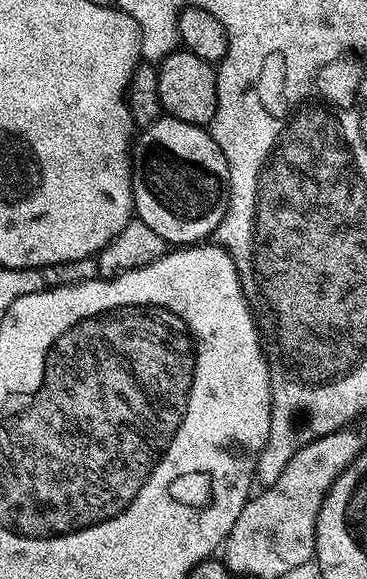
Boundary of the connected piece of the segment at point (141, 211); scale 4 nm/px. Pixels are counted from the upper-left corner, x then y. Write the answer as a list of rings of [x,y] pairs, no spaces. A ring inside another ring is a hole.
[[[160,117],[152,126],[140,129],[131,151],[131,195],[135,197],[134,217],[149,224],[161,240],[175,248],[202,243],[214,235],[227,211],[231,195],[229,167],[221,148],[204,127],[185,124],[176,118]]]

